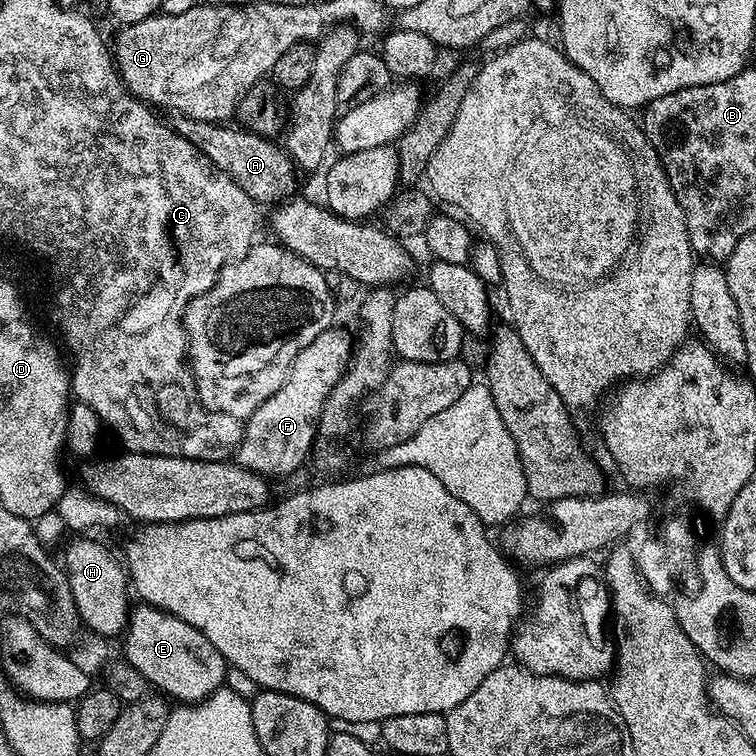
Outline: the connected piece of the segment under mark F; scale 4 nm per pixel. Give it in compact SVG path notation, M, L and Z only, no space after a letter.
M331 327L318 334L318 338L294 358L282 386L278 386L278 390L274 390L274 394L270 394L270 398L266 398L266 402L243 421L244 433L234 453L235 463L265 478L288 476L303 466L318 439L322 410L352 358L353 333L336 331Z

